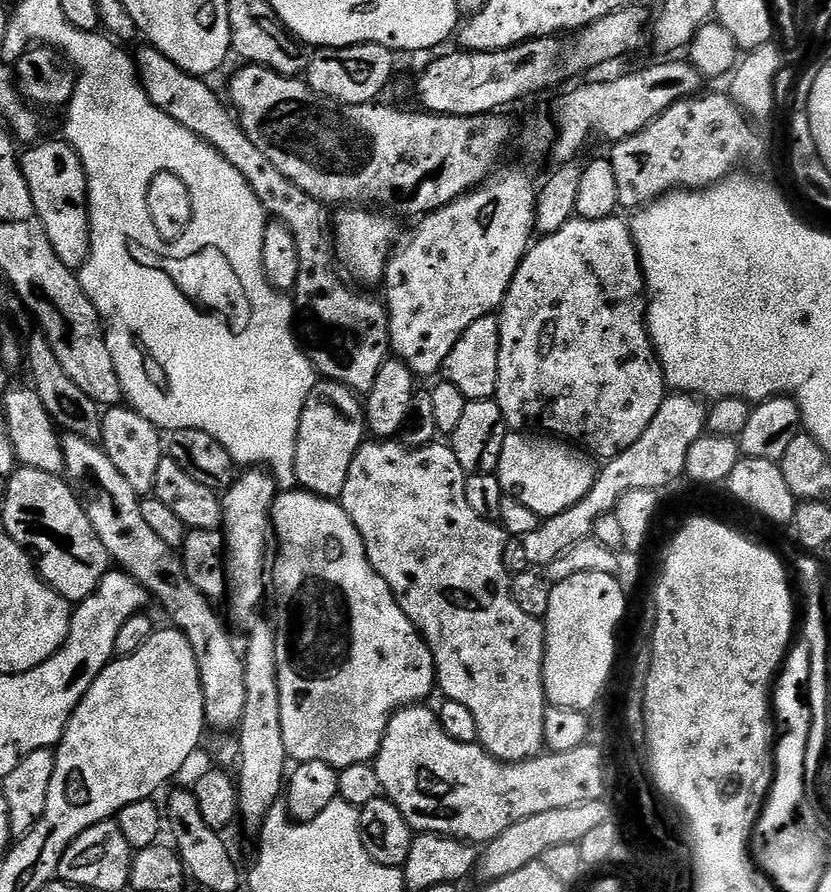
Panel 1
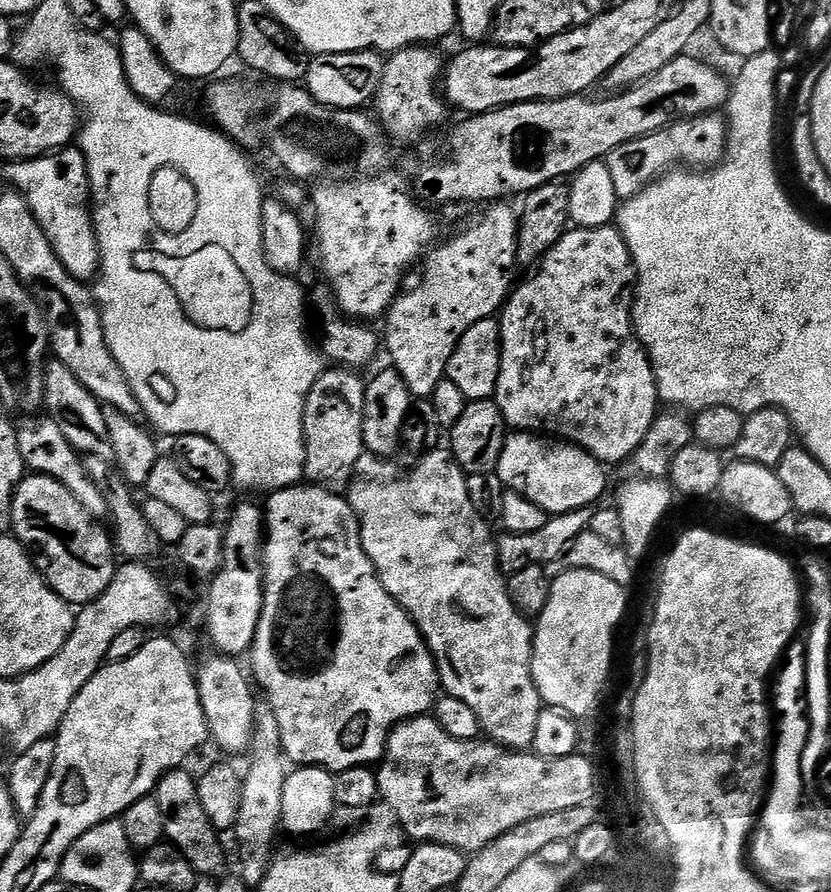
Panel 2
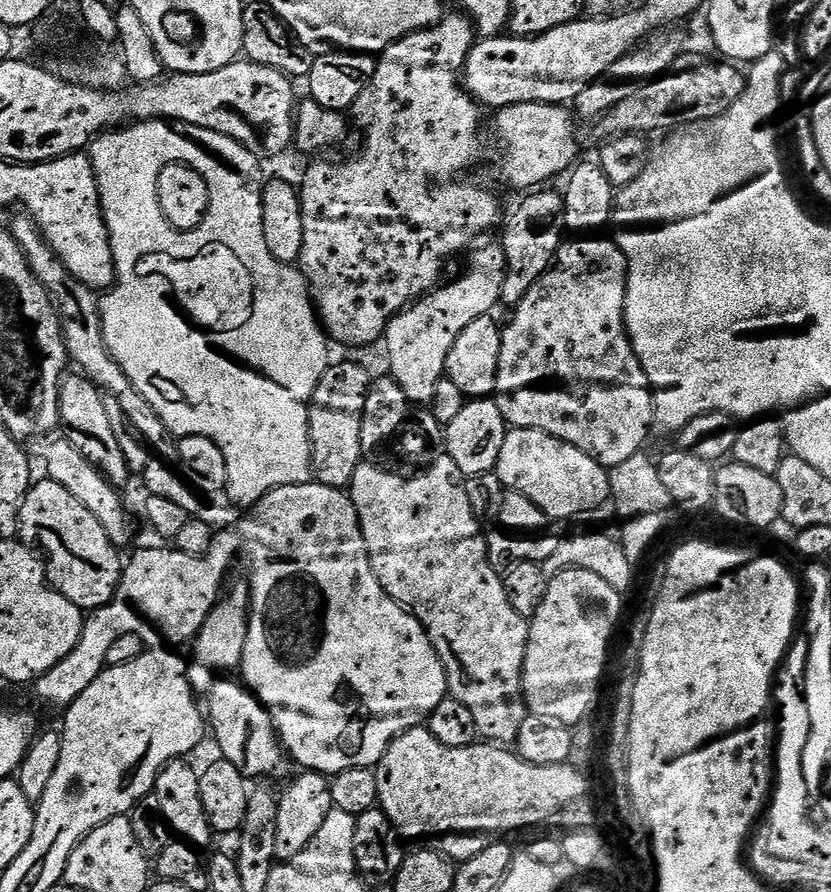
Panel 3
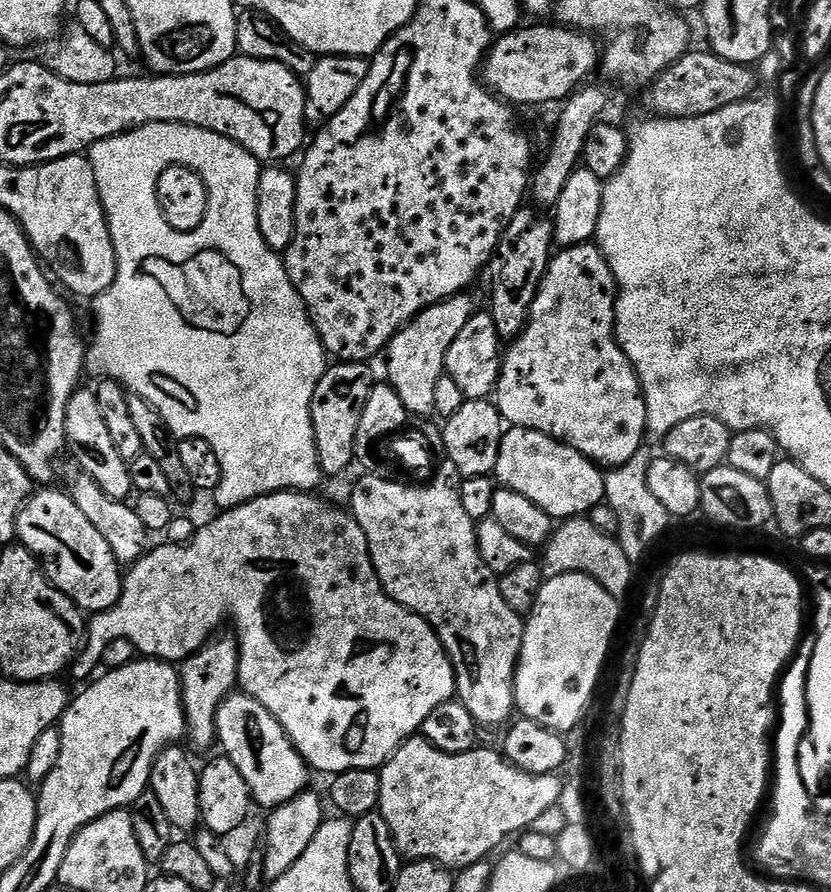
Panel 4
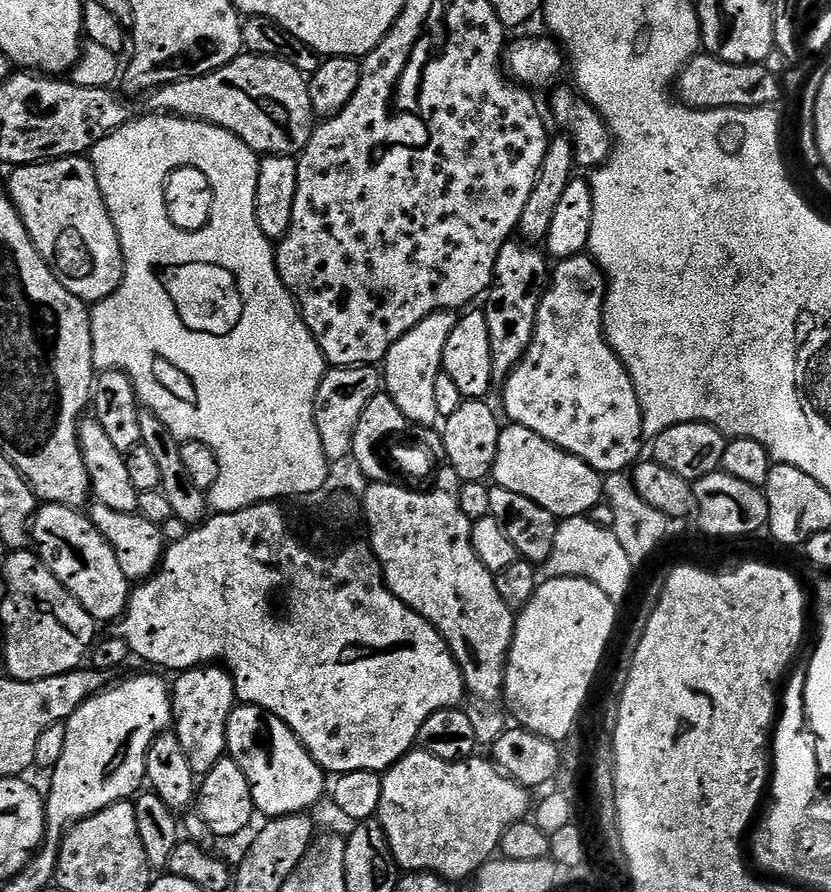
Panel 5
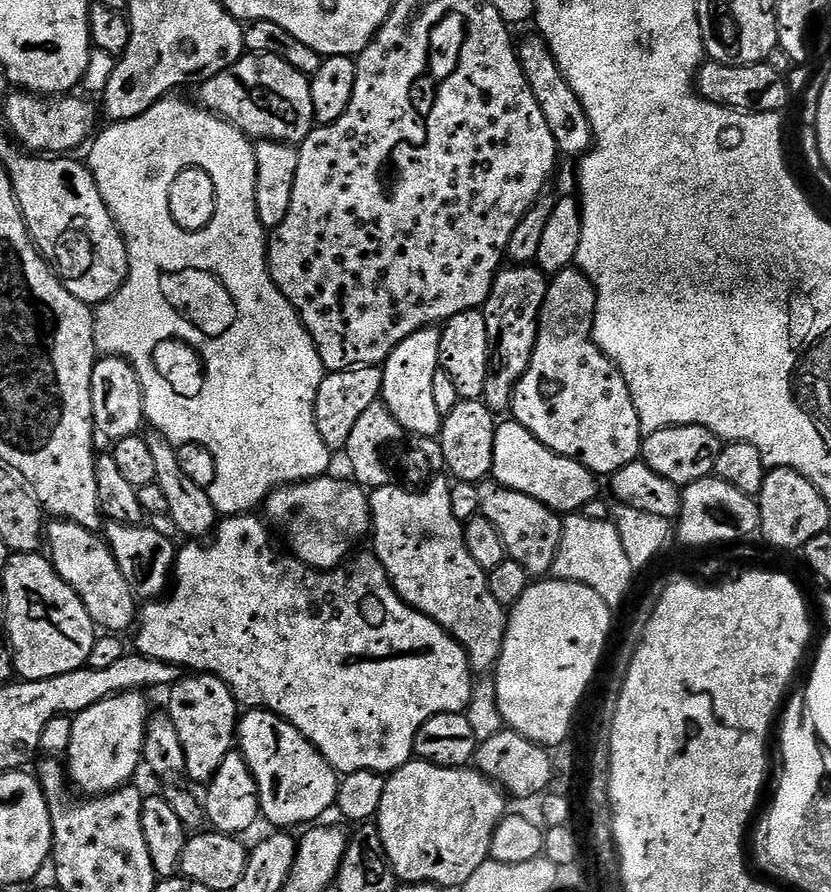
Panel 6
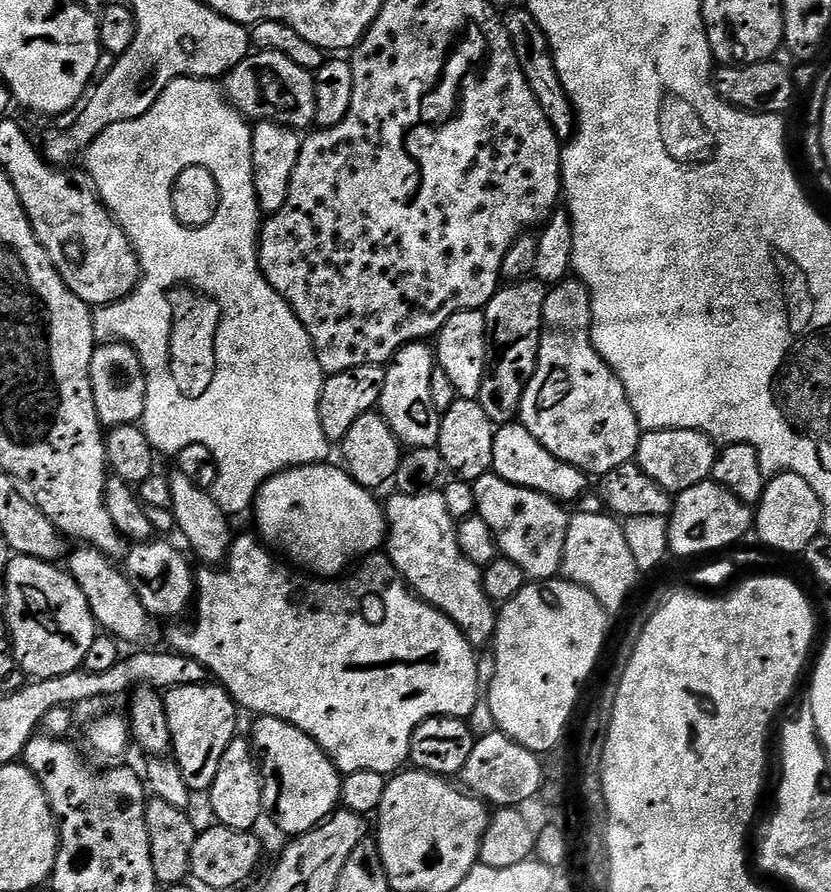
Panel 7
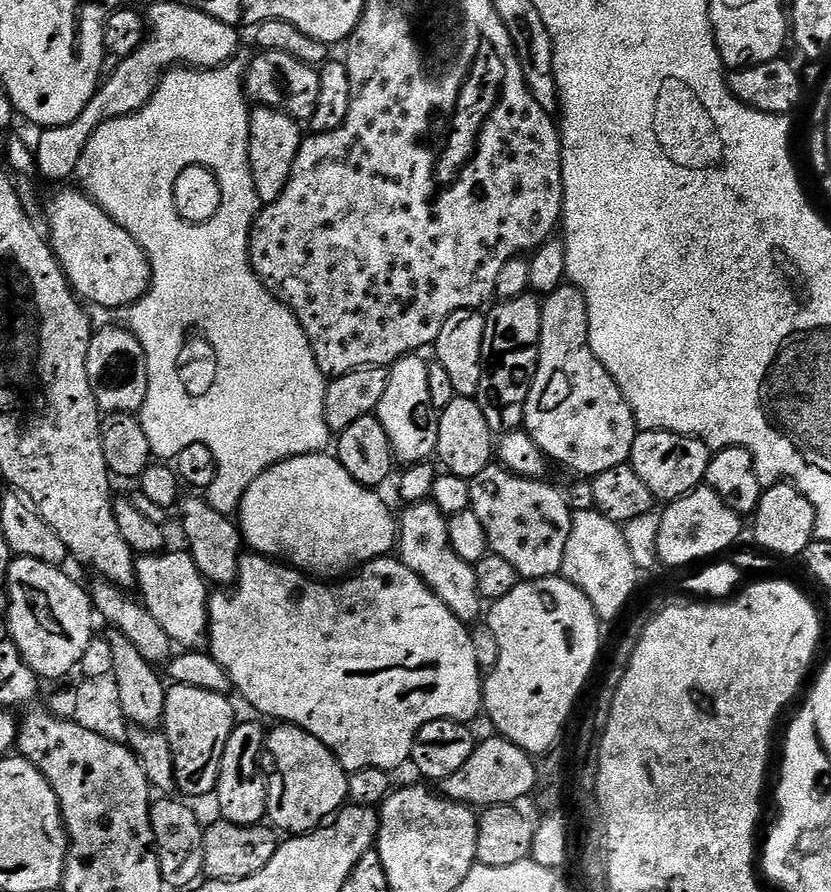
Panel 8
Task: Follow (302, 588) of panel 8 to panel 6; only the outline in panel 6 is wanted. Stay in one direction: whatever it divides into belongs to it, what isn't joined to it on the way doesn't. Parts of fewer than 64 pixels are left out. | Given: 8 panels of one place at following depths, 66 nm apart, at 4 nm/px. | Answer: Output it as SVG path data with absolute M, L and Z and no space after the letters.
M256 514L223 517L207 542L188 542L185 543L188 544L185 548L181 547L177 551L170 591L163 598L153 599L139 609L138 623L134 628L135 651L142 656L177 664L182 670L214 675L228 684L230 691L236 695L237 705L248 710L266 708L284 720L289 720L317 748L322 758L330 762L330 766L335 768L337 773L358 770L370 770L381 774L397 772L403 764L413 759L412 740L425 722L434 718L434 714L464 712L467 709L474 673L468 664L468 655L464 653L464 647L446 630L442 630L438 622L414 610L392 589L392 583L382 562L371 551L362 553L360 557L357 555L351 562L339 568L331 570L311 568L309 564L302 563L287 551L279 552L272 545L272 536L268 533L269 525L263 519L260 521L258 517Z

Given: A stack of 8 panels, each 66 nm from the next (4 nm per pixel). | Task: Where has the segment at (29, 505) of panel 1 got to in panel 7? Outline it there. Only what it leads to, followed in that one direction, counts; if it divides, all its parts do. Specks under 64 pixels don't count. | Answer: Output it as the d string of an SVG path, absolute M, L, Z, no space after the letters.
M80 546L76 553L69 555L66 560L66 568L70 575L78 582L82 594L86 594L86 602L92 611L92 617L96 619L97 625L107 635L115 636L117 640L125 645L148 646L152 635L156 632L157 621L142 606L138 594L134 590L128 577L124 575L119 567L116 568L111 559L96 548L91 546Z

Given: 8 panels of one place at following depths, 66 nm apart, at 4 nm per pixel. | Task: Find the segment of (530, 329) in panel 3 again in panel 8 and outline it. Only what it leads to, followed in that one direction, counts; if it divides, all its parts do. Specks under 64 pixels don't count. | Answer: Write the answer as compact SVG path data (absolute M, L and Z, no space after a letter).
M565 282L543 297L540 309L542 310L540 361L526 402L523 431L527 432L528 437L543 450L549 461L556 463L557 460L562 467L576 472L572 474L580 478L595 478L606 470L614 470L614 466L629 463L638 431L636 419L622 390L616 385L606 366L598 362L590 346L586 298L582 298L577 288Z

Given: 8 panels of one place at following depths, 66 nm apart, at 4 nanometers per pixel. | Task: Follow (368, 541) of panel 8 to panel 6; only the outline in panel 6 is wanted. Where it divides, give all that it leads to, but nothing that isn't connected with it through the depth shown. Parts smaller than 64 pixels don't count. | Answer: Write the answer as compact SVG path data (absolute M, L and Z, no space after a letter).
M332 474L300 484L285 484L268 495L267 508L267 519L276 523L288 539L291 555L321 570L341 567L353 555L352 547L369 535L372 526L372 506L365 489L348 478L335 480Z

